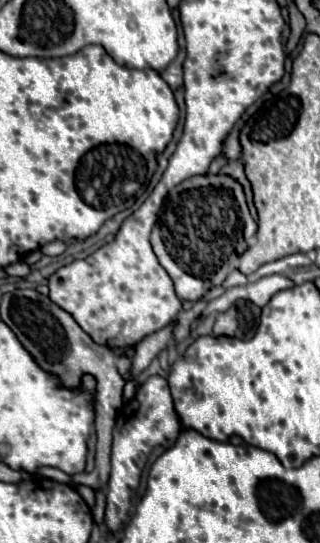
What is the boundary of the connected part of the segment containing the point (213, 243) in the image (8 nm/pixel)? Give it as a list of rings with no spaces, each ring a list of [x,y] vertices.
[[[195,175],[169,191],[153,227],[151,245],[181,299],[203,297],[213,283],[219,283],[219,273],[229,273],[235,267],[239,249],[243,249],[245,227],[251,227],[251,237],[257,233],[243,187],[231,175]]]

